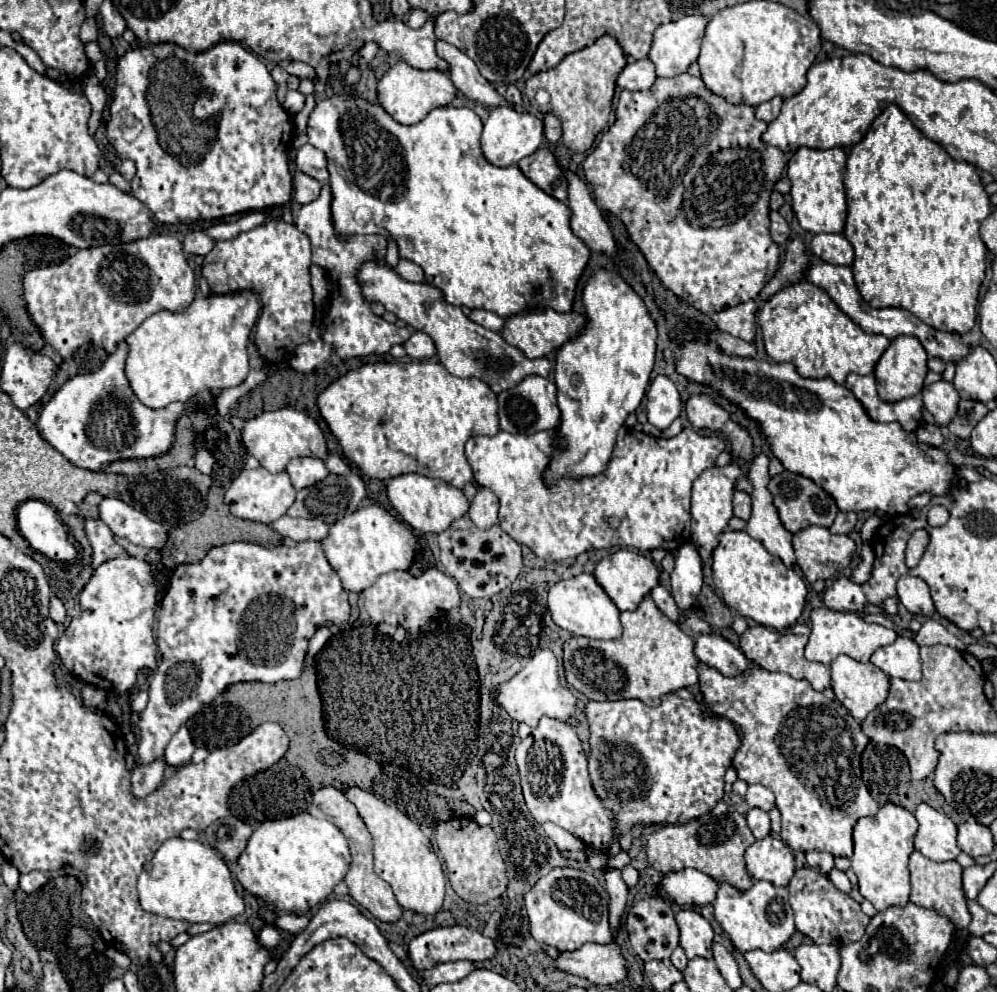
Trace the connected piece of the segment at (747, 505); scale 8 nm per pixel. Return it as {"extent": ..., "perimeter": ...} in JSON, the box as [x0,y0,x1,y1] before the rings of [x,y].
{"extent":[733,487,751,521],"perimeter":[[[737,487],[733,491],[733,513],[743,521],[747,521],[751,515],[751,497],[745,495],[745,491],[737,491]]]}

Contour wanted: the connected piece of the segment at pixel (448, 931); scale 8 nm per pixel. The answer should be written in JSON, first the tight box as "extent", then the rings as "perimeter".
{"extent":[409,925,497,969],"perimeter":[[[461,925],[437,927],[437,929],[431,929],[431,931],[425,931],[425,933],[417,935],[415,939],[411,939],[411,943],[409,943],[409,957],[413,961],[413,967],[417,967],[417,969],[431,969],[437,963],[459,961],[459,959],[485,961],[485,959],[493,959],[495,953],[497,953],[495,943],[489,937],[483,937],[479,931],[467,929],[467,927],[461,927]]]}

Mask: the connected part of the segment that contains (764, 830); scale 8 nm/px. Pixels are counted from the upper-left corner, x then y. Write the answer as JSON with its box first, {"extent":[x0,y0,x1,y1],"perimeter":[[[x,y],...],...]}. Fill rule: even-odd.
{"extent":[747,809,771,839],"perimeter":[[[751,809],[747,813],[747,823],[749,823],[749,829],[753,831],[755,839],[763,839],[769,835],[771,827],[769,827],[769,813],[767,811],[761,811],[761,809]]]}

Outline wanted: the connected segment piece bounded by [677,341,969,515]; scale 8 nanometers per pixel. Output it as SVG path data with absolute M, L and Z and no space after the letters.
M701 341L681 345L677 371L691 381L715 387L723 397L743 407L745 413L763 427L773 455L783 463L783 467L791 473L813 479L835 499L841 511L881 511L887 515L905 515L909 511L907 501L919 493L941 497L951 495L953 489L965 489L969 485L965 479L955 479L957 467L949 463L949 453L945 449L919 443L917 435L905 431L899 423L877 423L869 419L857 397L845 385L839 385L829 377L803 379L791 363L731 357Z

